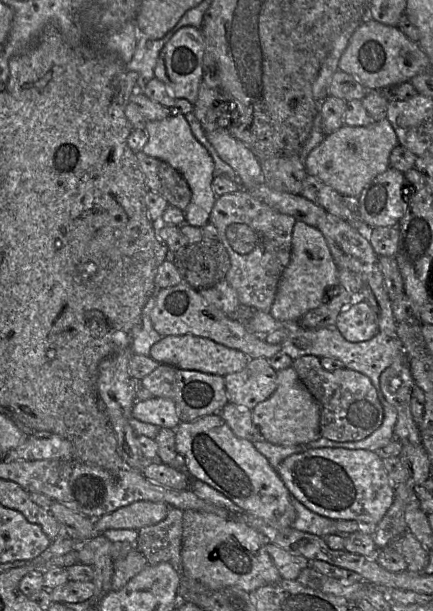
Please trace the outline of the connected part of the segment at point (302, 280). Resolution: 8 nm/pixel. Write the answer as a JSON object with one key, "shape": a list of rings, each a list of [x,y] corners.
{"shape":[[[296,221],[290,262],[282,273],[269,313],[277,320],[299,321],[309,310],[323,302],[330,288],[339,284],[338,270],[322,232],[317,227]]]}

